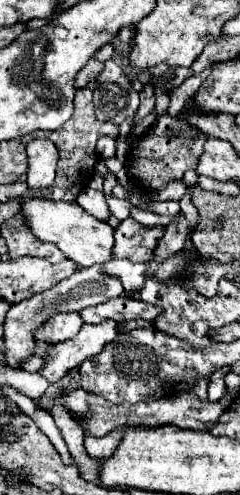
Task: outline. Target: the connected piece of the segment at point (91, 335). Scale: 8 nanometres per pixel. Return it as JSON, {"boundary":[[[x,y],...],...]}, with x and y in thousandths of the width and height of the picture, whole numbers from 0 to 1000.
{"boundary":[[[433,646],[408,659],[350,655],[342,667],[267,691],[208,695],[183,719],[183,739],[158,747],[200,772],[242,772],[283,747],[325,743],[350,727],[408,719],[458,687],[483,683],[483,651]]]}

